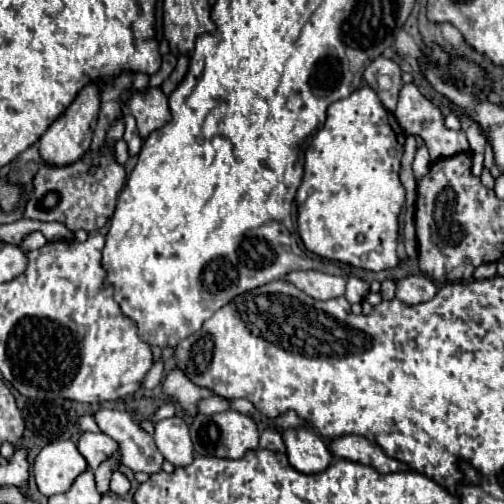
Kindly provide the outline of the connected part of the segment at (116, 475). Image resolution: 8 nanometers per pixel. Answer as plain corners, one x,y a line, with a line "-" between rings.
113,472
113,476
111,476
111,490
117,492
117,494
129,492
129,480
121,472

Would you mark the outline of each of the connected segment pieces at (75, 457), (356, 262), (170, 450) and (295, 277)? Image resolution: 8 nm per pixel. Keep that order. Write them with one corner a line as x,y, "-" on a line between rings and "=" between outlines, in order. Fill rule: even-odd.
57,440
47,444
37,454
33,464
37,488
47,498
67,490
67,486
71,486
71,482
85,468
87,462
71,440
=
363,86
359,90
355,90
351,96
343,98
343,100
337,100
333,102
329,108
327,108
327,122
325,126
315,134
309,150
305,152
305,174
303,174
303,182
297,190
297,196
295,196
295,204
297,205
297,221
296,230
305,248
311,250
313,254
317,256
323,256
323,258
331,258
331,260
339,260
339,262
347,262
355,268
363,268
363,270
371,270
371,272
379,272
379,270
387,270
387,268
395,268
399,264
399,258
397,258
397,238
399,238
399,212
401,212
401,206
405,204
405,190
399,182
399,166
401,166
401,156
403,156
403,142
405,142
405,132
403,128
397,124
395,116
383,108
381,100
377,98
377,92
369,86
-
357,234
363,234
365,236
365,242
359,244
355,238
=
165,418
155,424
155,444
165,460
173,466
189,466
193,462
193,442
187,424
179,418
=
295,270
283,276
283,280
297,286
301,292
315,300
331,300
343,296
345,292
345,278
323,274
317,270

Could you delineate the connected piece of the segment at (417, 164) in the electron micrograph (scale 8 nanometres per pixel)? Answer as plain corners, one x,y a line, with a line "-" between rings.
421,146
415,154
415,162
413,162
413,174
415,174
415,180
421,180
427,172
429,172
429,166
431,166
431,158
429,158
429,152
425,146

